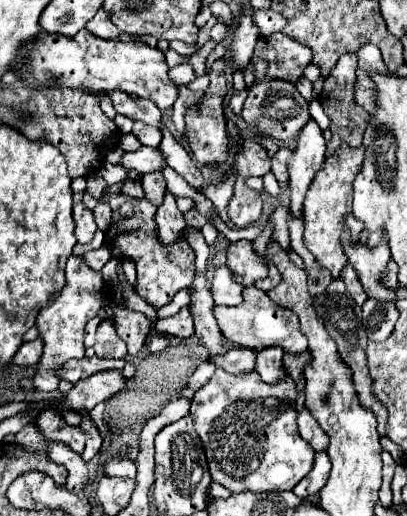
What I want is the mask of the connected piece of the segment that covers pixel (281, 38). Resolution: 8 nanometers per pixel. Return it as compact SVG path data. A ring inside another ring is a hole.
M273 34L271 38L259 38L251 62L255 64L257 80L261 80L265 76L271 76L271 78L281 78L281 80L295 82L303 74L303 68L311 62L311 50L307 46L295 42L293 38L287 38L285 34Z

